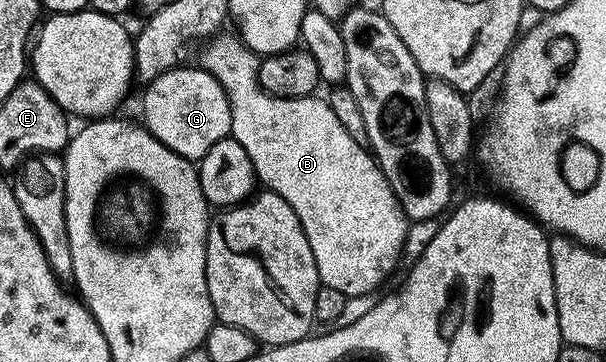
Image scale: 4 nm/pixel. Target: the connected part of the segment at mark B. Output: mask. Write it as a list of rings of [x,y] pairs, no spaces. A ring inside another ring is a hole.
[[[219,33],[201,47],[200,66],[219,81],[227,94],[231,105],[230,133],[240,148],[248,152],[255,179],[276,196],[284,196],[292,212],[296,212],[296,220],[300,220],[300,228],[304,228],[304,236],[308,236],[308,248],[312,248],[312,260],[316,260],[321,285],[344,292],[346,299],[374,294],[377,286],[397,268],[398,261],[403,261],[402,249],[408,229],[406,214],[378,161],[366,146],[356,144],[356,140],[348,136],[325,97],[281,98],[268,93],[258,79],[259,55],[249,50],[241,38],[226,33]]]

